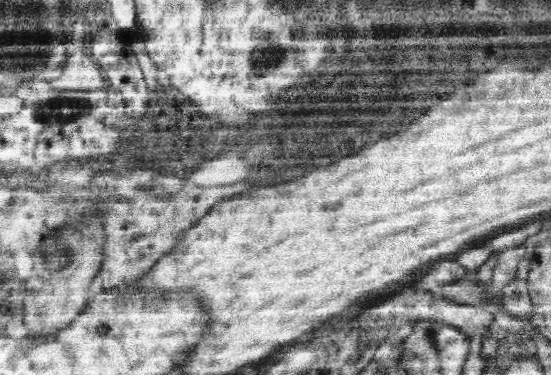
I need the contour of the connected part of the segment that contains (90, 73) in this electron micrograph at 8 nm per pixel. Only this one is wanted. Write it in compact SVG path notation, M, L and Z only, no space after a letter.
M74 48L74 52L68 52L64 74L56 80L58 88L100 88L102 84L102 74L96 62L92 62L82 48Z

